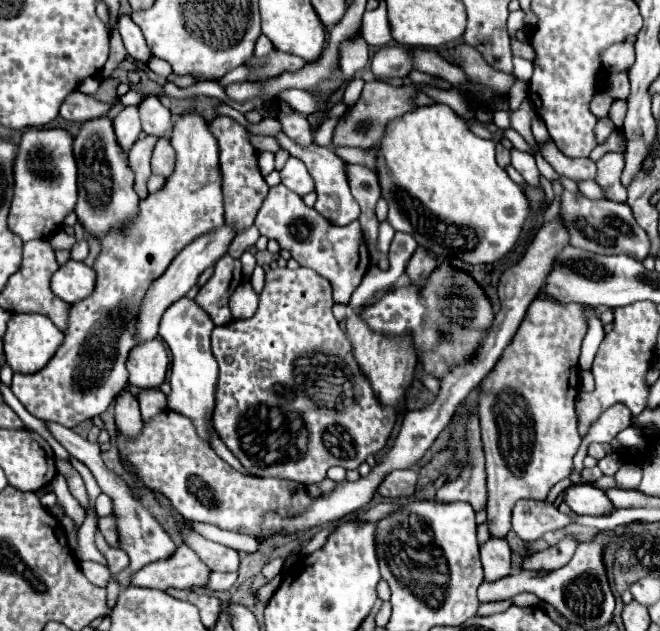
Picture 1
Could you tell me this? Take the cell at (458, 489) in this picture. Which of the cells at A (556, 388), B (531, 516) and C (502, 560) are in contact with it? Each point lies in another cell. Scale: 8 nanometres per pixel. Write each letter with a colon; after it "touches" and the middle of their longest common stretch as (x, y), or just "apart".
A: touches (484, 457)
B: apart
C: apart

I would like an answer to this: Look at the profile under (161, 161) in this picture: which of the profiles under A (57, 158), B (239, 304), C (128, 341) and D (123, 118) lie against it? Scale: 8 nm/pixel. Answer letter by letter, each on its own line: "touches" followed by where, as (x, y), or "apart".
A: apart
B: apart
C: touches (174, 156)
D: apart

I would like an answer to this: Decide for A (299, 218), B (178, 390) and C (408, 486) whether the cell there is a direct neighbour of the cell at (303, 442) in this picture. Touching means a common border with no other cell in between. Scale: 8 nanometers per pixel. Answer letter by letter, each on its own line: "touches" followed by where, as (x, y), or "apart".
A: touches (323, 277)
B: touches (218, 378)
C: apart

